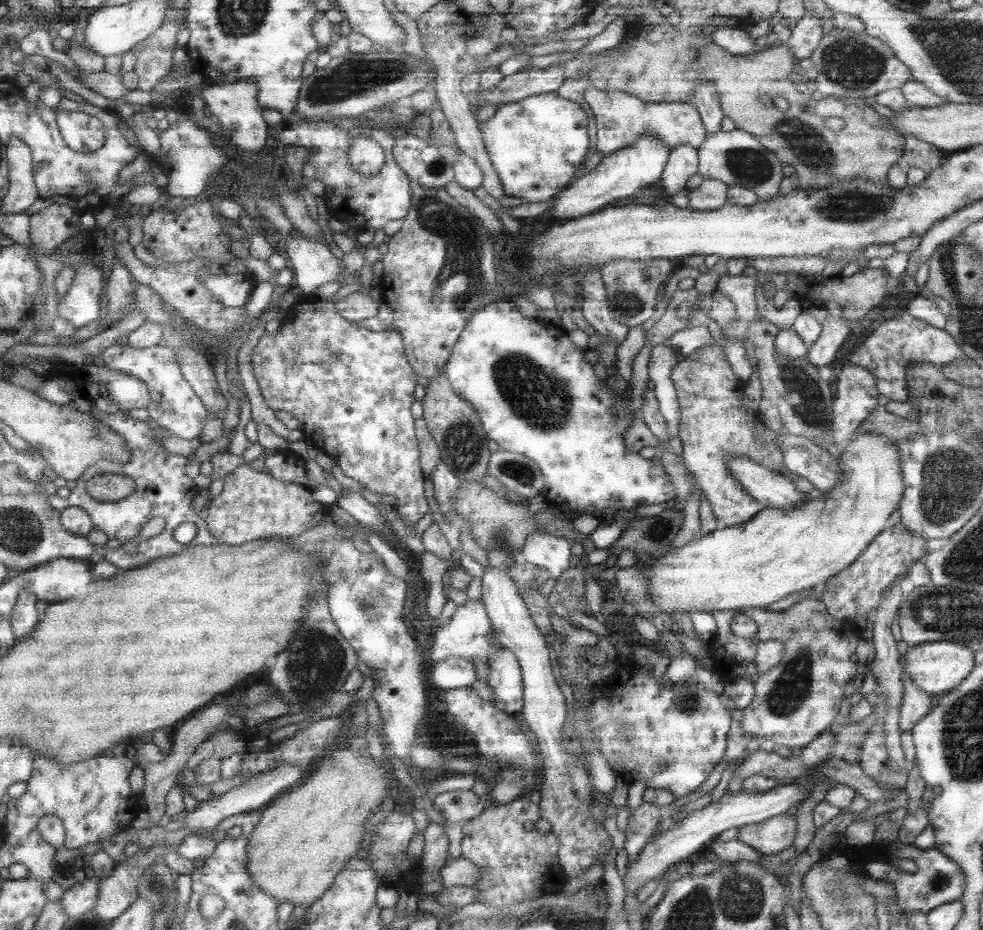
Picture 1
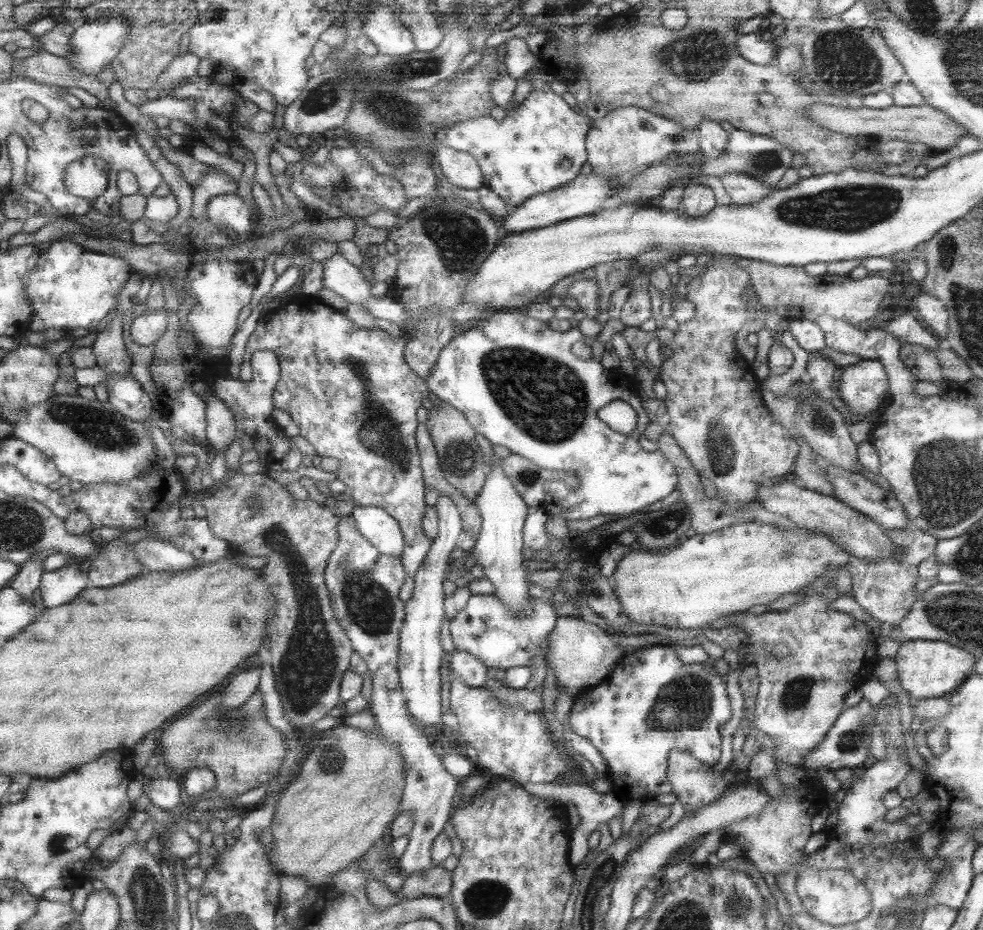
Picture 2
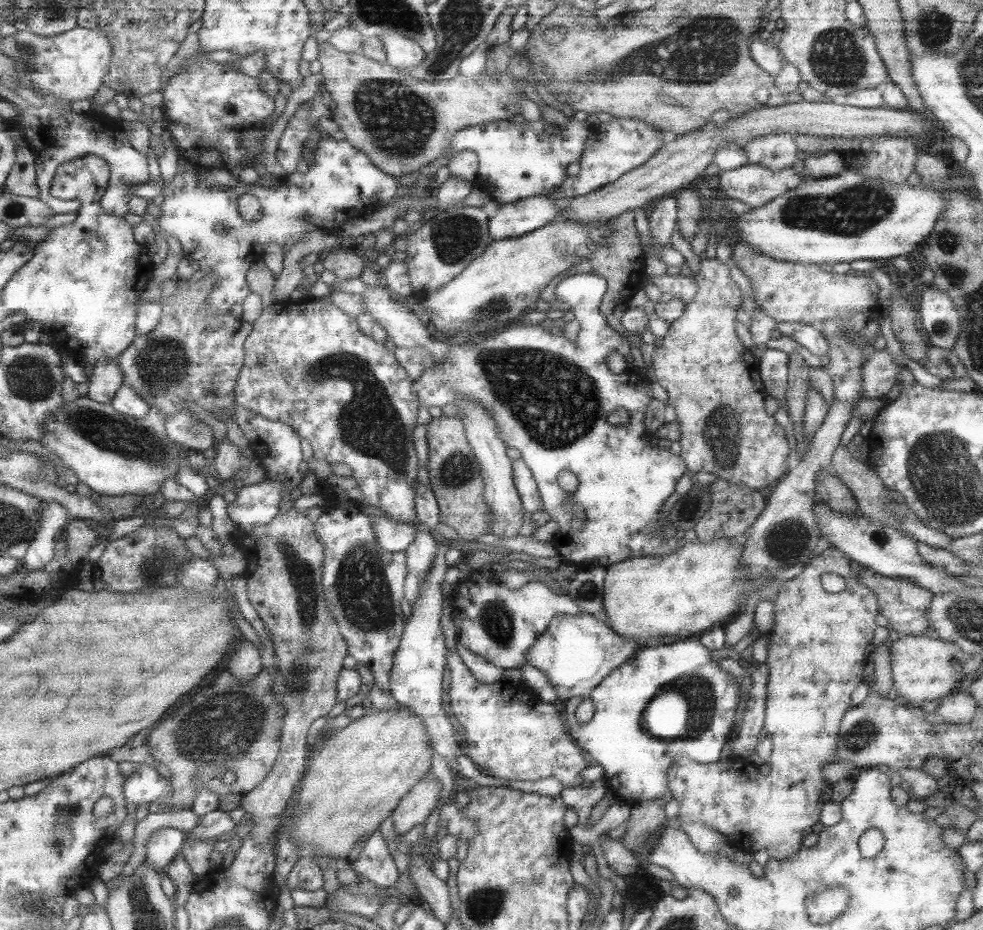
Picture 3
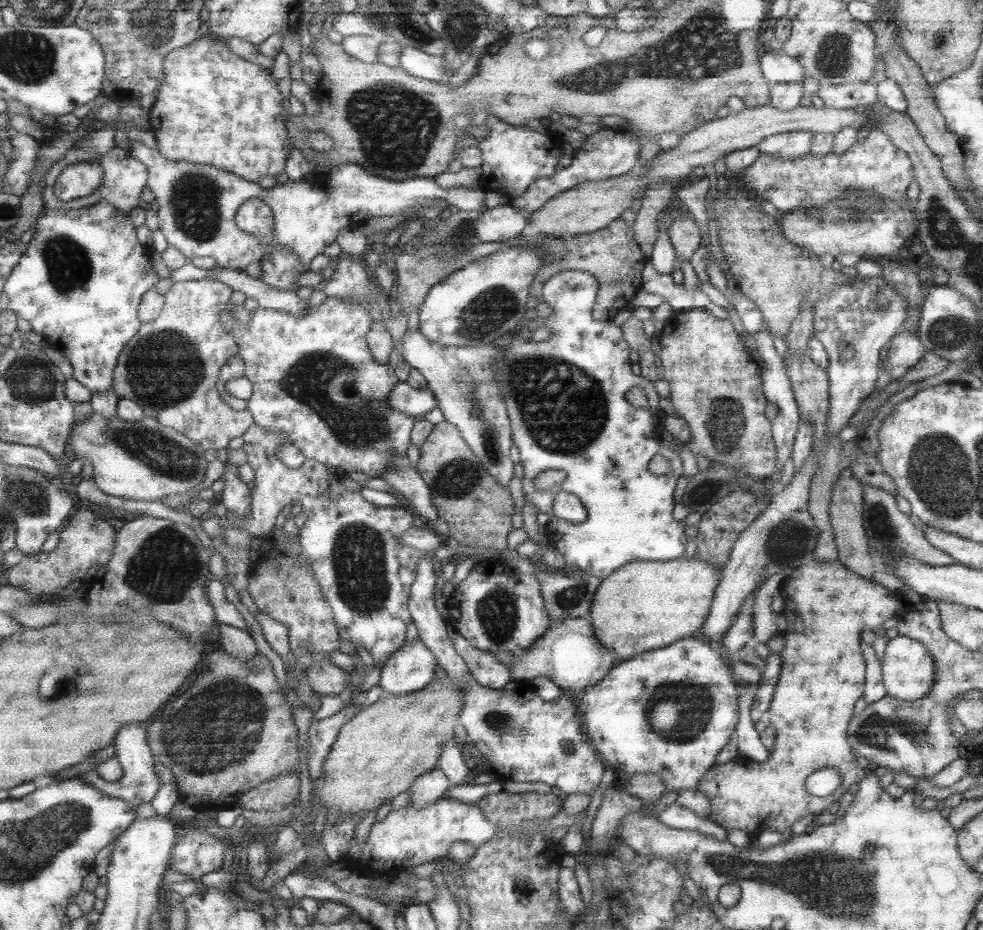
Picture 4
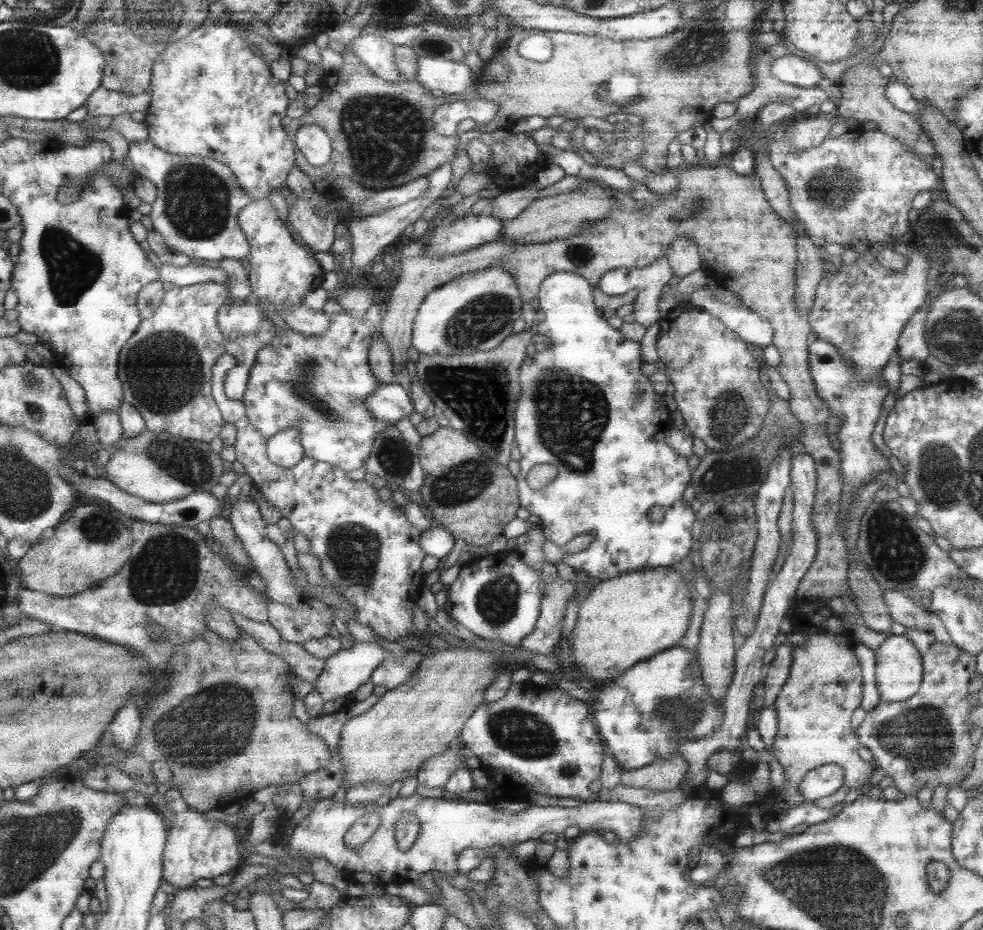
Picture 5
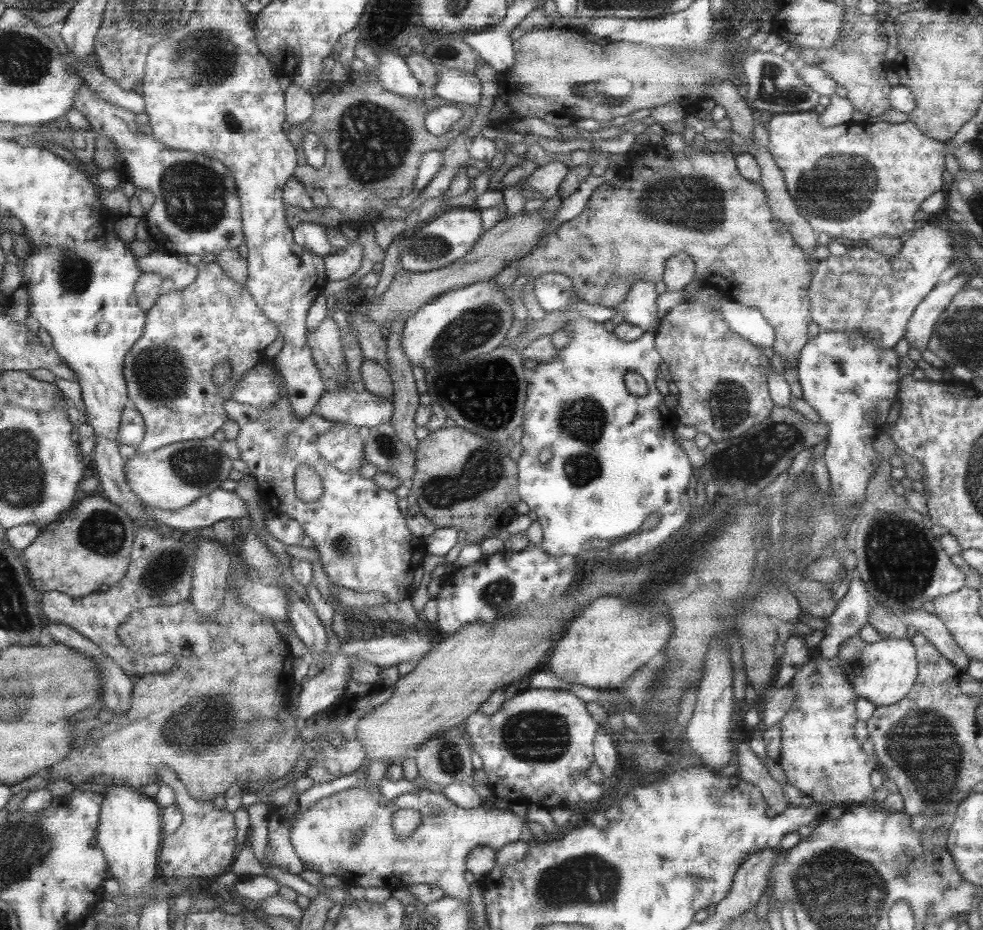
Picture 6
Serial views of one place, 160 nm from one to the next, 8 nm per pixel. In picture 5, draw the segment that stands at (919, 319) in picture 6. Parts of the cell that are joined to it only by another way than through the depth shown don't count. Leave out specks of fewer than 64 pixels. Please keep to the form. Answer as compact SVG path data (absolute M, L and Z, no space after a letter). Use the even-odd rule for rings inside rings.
M928 301L924 302L902 326L902 331L896 340L894 353L899 361L915 360L923 362L928 355L928 348L923 338L923 319L928 309Z

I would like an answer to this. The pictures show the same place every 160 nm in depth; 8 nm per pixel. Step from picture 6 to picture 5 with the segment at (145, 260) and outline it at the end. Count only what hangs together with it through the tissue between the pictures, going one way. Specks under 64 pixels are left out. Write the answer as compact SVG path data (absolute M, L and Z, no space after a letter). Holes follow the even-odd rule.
M166 259L160 267L160 280L171 282L175 287L191 286L204 282L215 282L217 284L230 284L228 274L220 267L212 268L207 264L199 265L193 261L187 266L175 266Z

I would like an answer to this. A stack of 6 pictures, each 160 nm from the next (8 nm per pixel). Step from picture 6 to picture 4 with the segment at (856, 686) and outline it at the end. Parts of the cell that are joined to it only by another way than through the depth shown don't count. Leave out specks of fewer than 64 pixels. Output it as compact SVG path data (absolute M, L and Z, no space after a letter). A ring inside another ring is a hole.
M898 634L886 642L880 662L880 677L887 695L907 702L923 698L933 684L934 669L929 654L916 640Z

